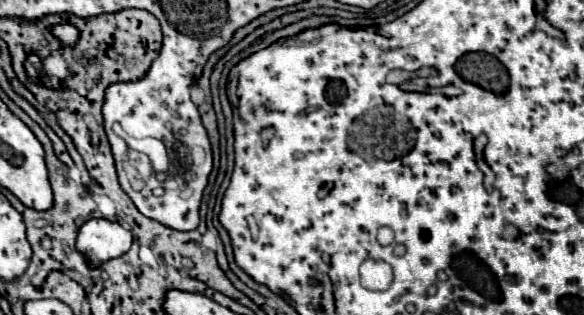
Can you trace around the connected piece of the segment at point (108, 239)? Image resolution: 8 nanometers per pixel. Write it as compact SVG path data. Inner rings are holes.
M88 220L88 250L78 250L90 268L130 250L132 232L110 220Z

